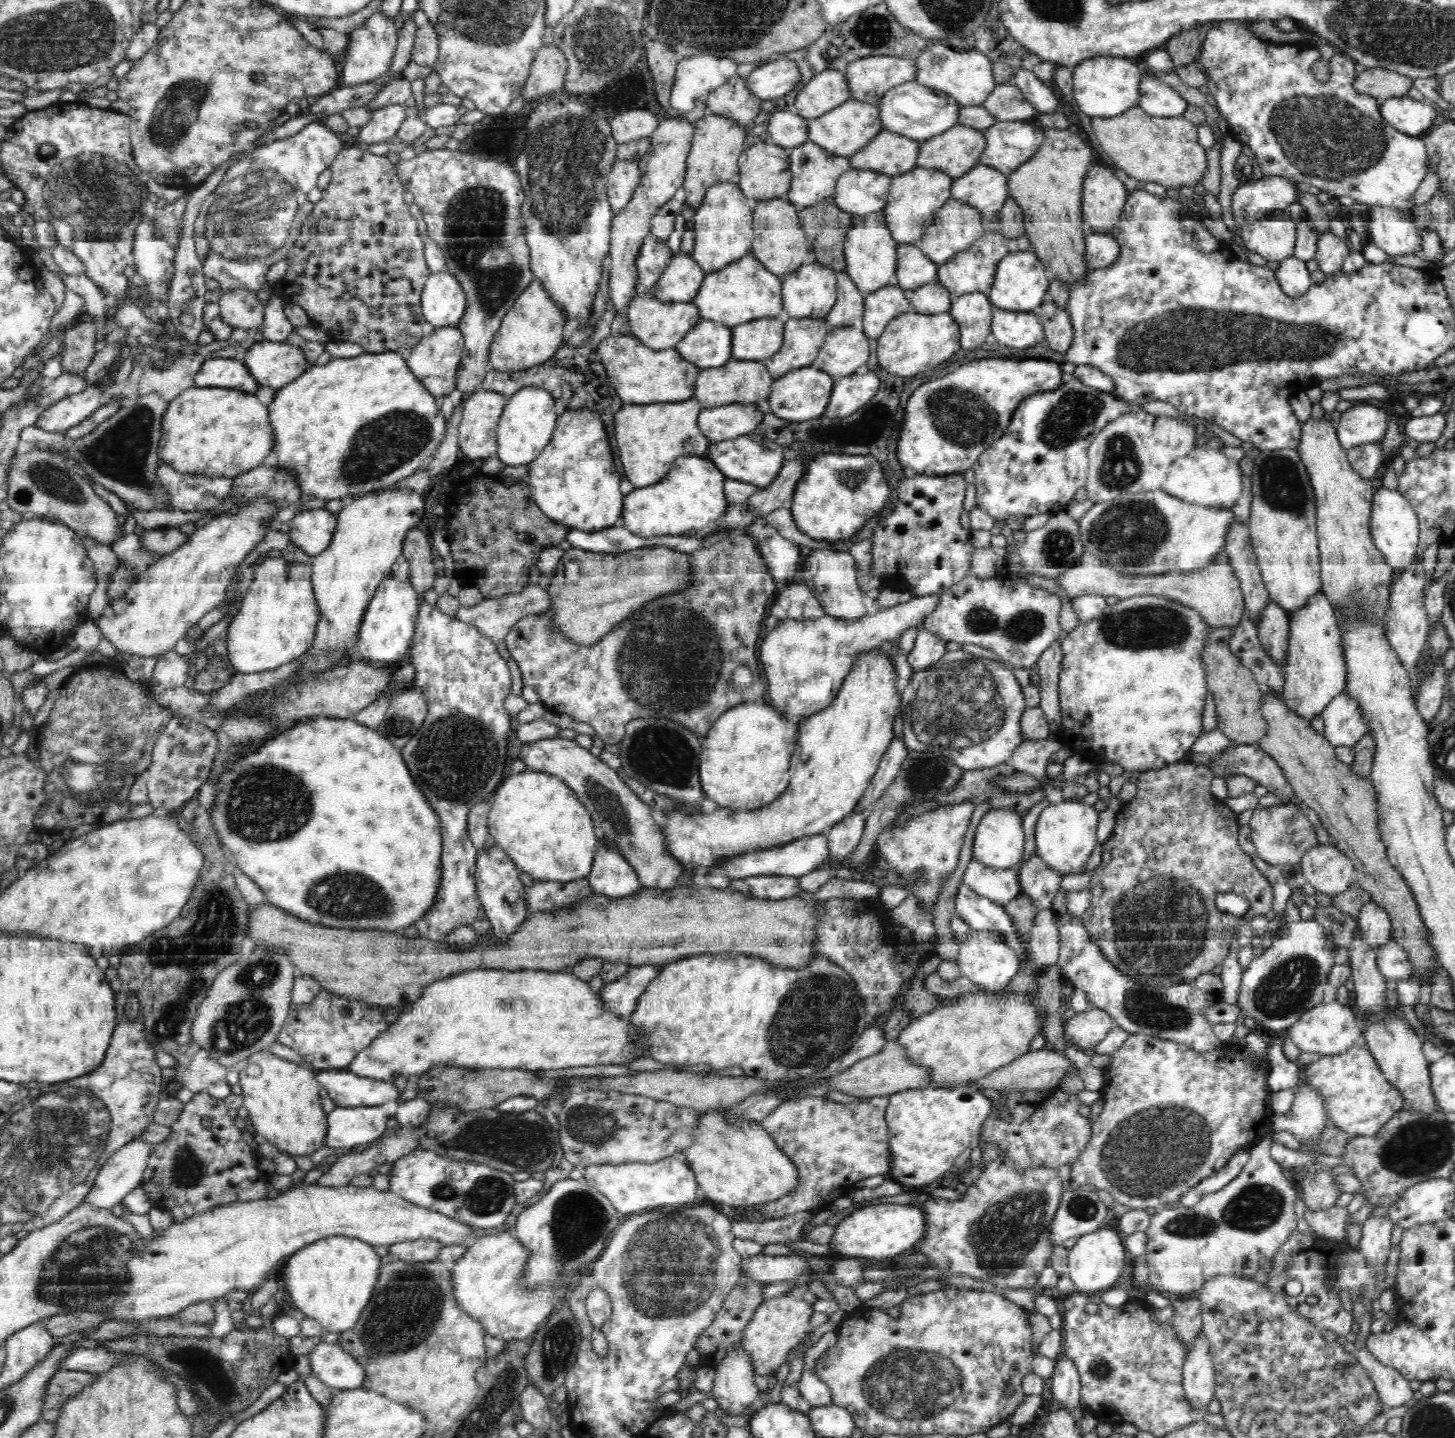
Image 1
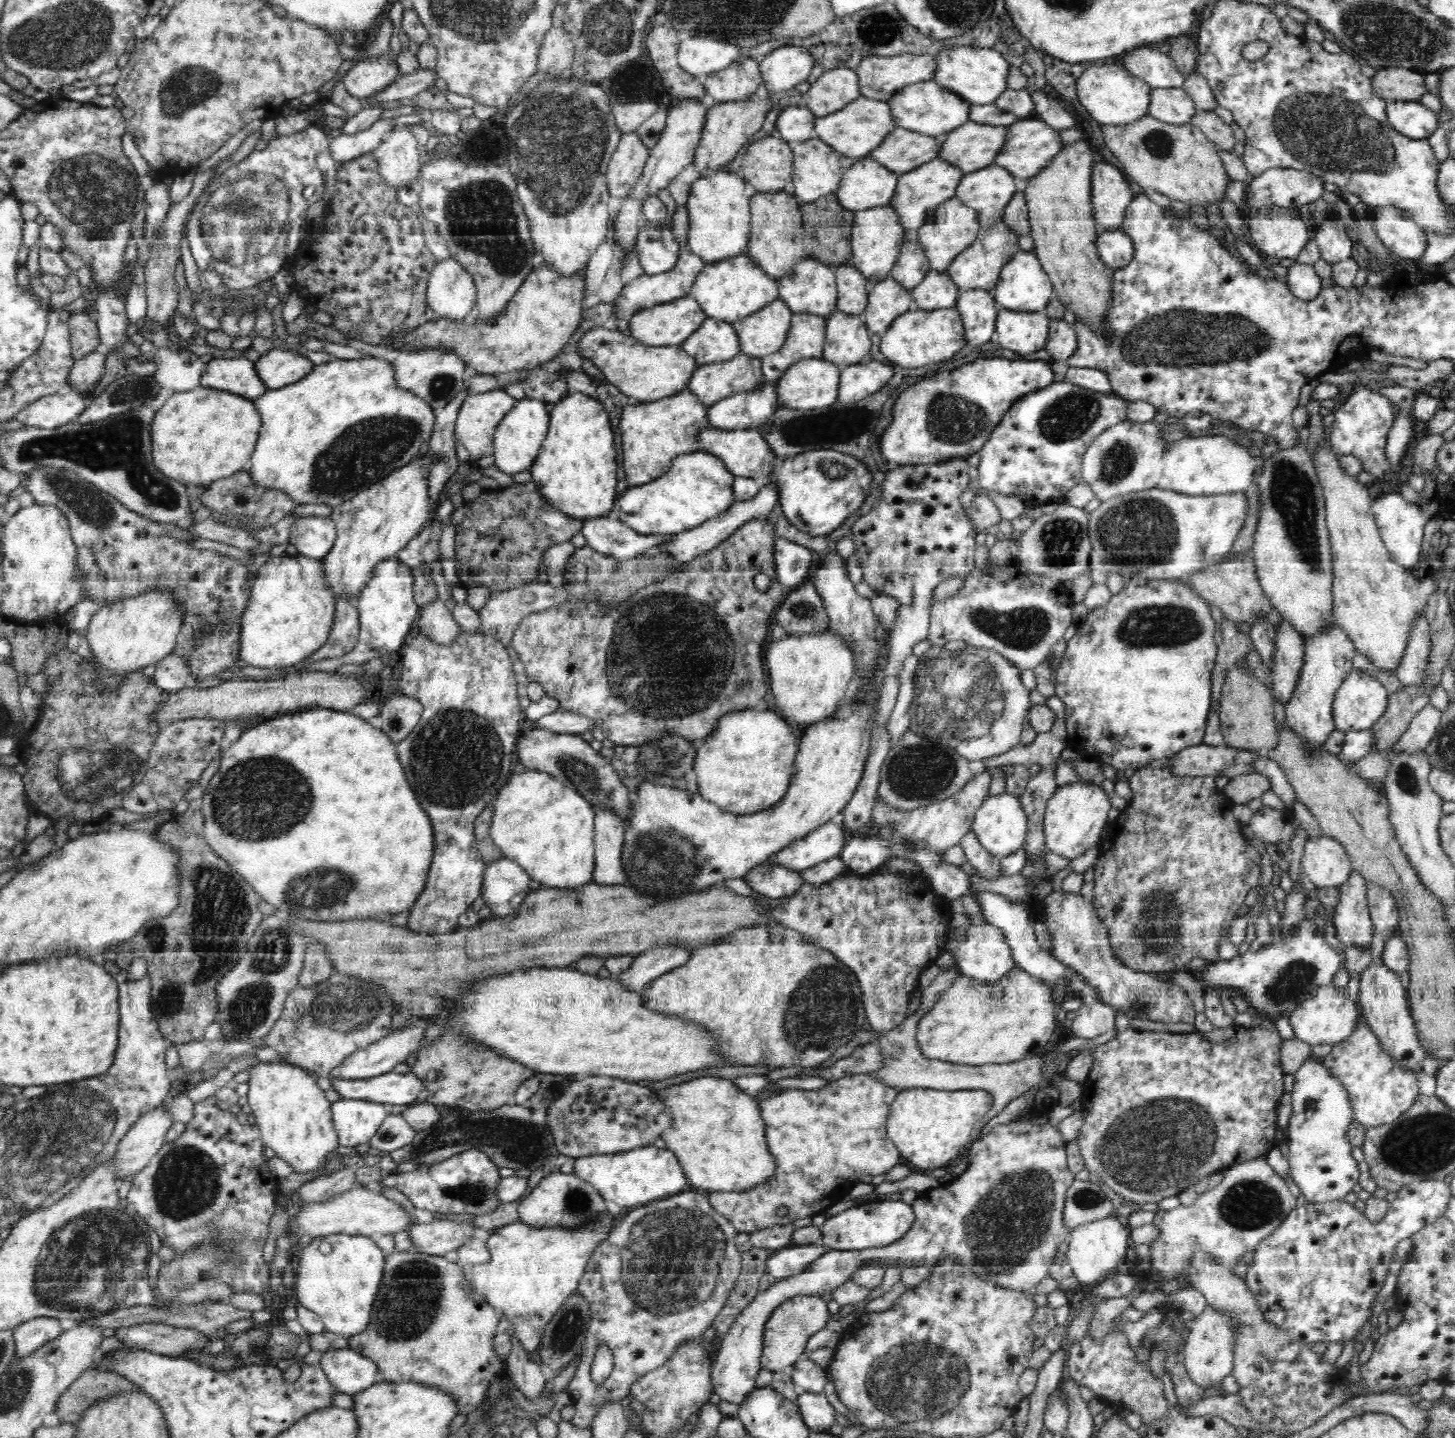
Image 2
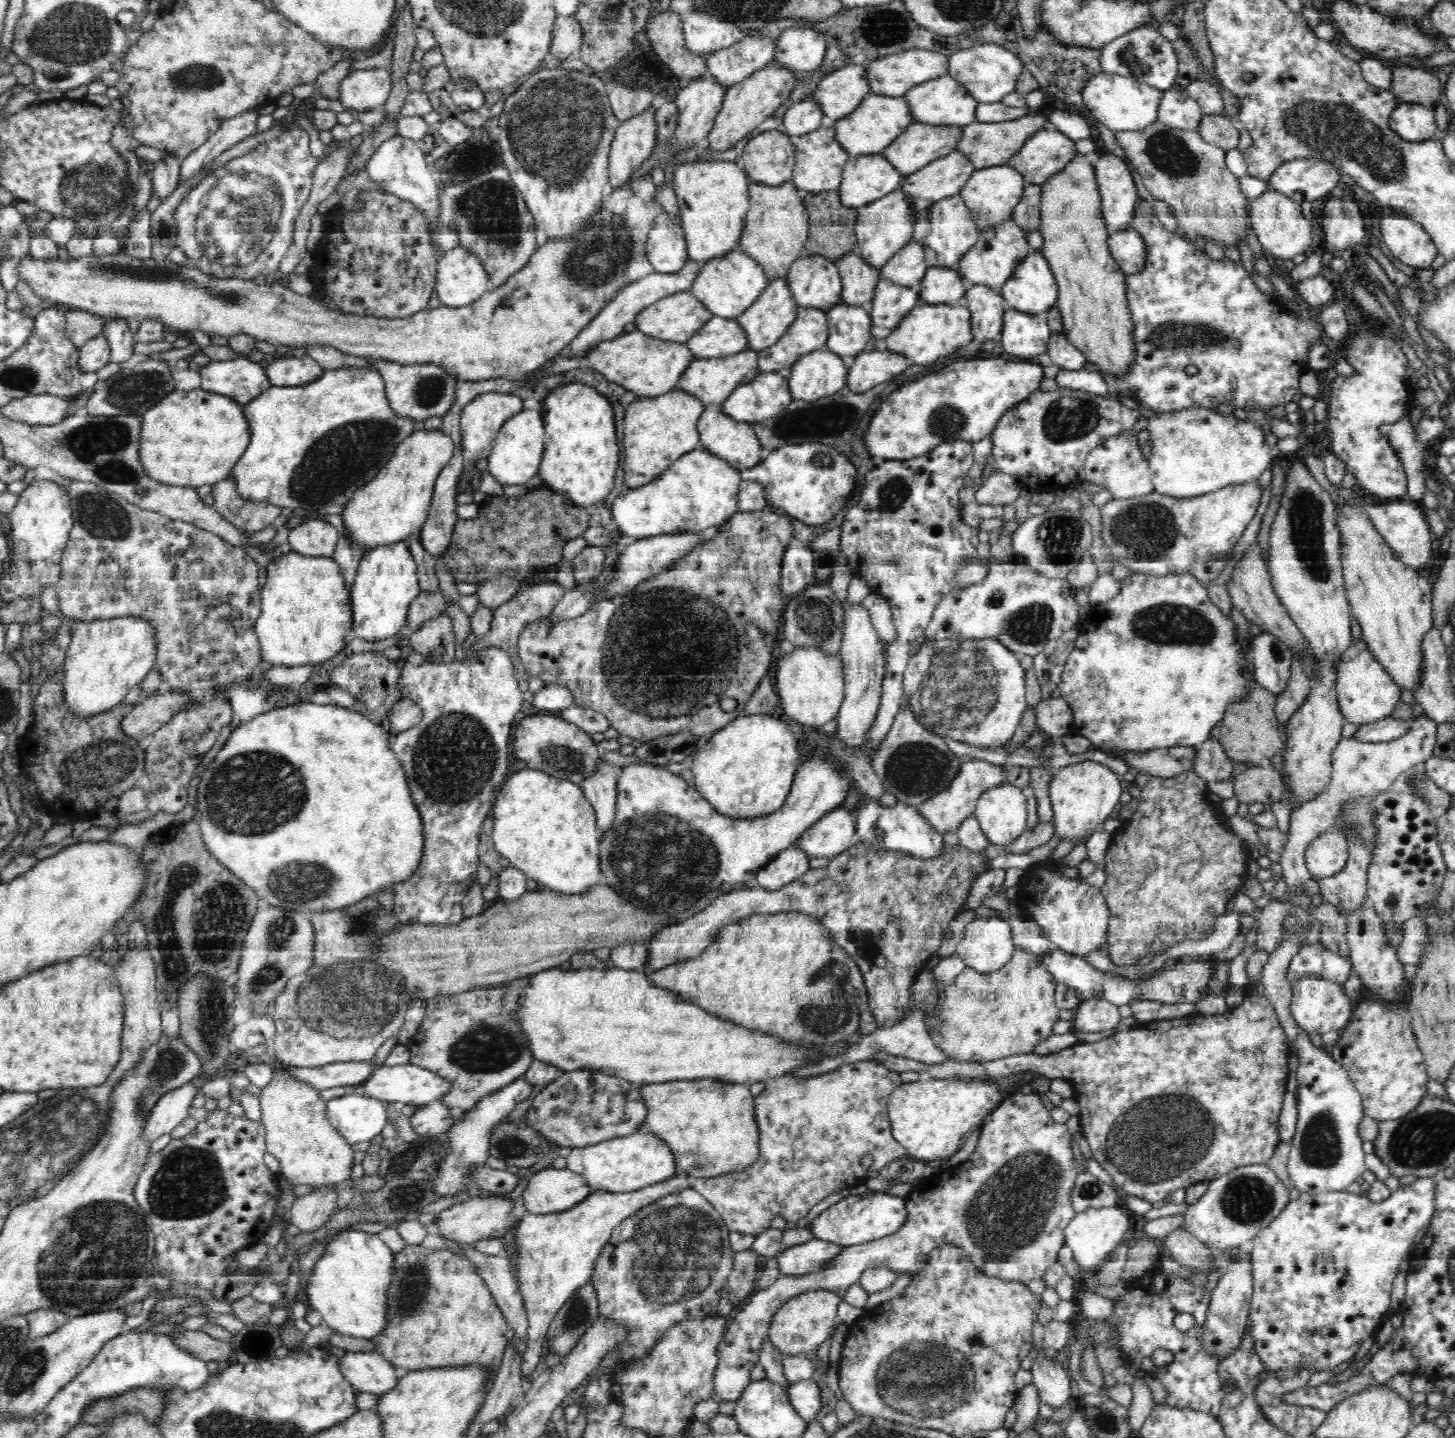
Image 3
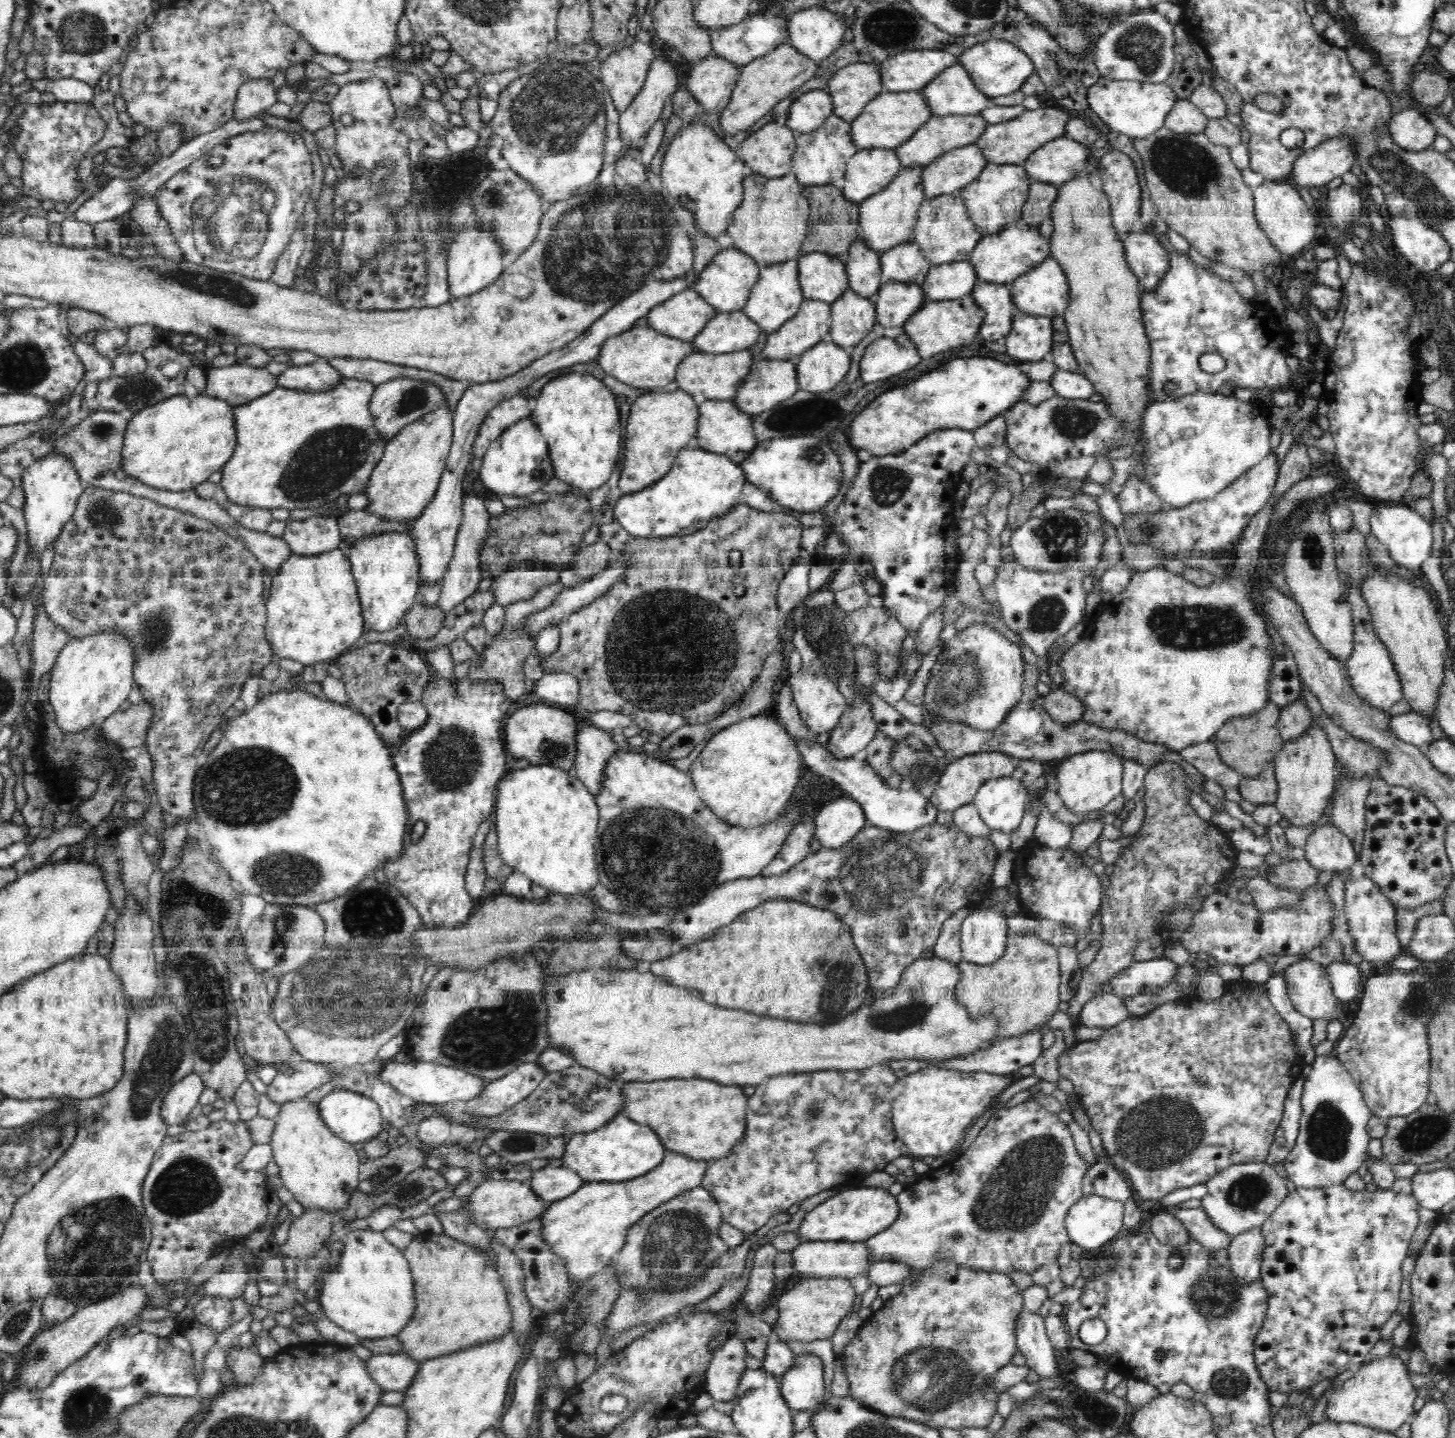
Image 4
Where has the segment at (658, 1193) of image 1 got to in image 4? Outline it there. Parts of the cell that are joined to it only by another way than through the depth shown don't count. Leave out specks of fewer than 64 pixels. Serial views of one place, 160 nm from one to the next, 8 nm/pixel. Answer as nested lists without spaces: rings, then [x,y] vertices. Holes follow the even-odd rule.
[[[616,1114],[604,1126],[584,1134],[574,1134],[565,1146],[562,1162],[564,1166],[572,1169],[581,1176],[585,1182],[626,1182],[654,1170],[664,1160],[665,1146],[660,1137],[648,1126],[634,1122],[628,1116]]]

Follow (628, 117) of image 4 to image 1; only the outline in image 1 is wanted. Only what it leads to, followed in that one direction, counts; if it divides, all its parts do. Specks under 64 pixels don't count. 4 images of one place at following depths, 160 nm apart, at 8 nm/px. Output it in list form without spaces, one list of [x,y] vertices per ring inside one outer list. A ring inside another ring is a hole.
[[[621,159],[613,164],[607,176],[607,199],[615,215],[620,214],[620,210],[624,210],[624,206],[632,200],[640,177],[638,159]]]

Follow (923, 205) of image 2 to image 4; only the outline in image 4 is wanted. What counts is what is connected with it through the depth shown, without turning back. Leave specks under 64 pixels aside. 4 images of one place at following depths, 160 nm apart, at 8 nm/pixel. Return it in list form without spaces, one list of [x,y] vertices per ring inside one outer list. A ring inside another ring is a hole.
[[[975,143],[948,150],[922,168],[925,198],[959,192],[974,181],[987,164],[983,151]]]

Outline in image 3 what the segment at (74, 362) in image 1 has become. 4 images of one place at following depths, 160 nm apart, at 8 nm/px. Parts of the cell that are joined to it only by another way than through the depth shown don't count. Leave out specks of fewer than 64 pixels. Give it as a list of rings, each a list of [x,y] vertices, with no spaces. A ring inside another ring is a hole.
[[[84,310],[67,311],[65,334],[78,349],[103,333],[104,320]]]

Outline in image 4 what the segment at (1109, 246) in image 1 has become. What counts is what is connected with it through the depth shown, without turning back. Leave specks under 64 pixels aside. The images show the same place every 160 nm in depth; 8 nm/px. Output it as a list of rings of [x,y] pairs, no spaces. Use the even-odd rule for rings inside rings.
[[[1148,230],[1130,231],[1121,242],[1127,265],[1140,280],[1140,290],[1152,292],[1164,280],[1164,275],[1170,269],[1170,251]]]

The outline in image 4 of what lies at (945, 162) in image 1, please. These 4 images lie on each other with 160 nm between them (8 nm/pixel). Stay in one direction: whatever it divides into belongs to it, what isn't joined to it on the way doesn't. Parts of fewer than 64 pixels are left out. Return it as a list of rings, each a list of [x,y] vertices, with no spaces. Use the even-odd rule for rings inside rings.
[[[1058,107],[1026,109],[1020,116],[1009,121],[988,125],[975,143],[983,151],[984,158],[992,164],[1022,164],[1028,156],[1042,145],[1066,134],[1067,122],[1072,116]]]

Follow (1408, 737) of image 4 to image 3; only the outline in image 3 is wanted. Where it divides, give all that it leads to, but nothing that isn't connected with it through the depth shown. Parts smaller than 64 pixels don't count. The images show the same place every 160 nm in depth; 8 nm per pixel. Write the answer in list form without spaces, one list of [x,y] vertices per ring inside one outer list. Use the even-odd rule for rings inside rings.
[[[1391,716],[1358,727],[1353,735],[1358,742],[1390,742],[1406,734],[1412,720],[1396,720]]]

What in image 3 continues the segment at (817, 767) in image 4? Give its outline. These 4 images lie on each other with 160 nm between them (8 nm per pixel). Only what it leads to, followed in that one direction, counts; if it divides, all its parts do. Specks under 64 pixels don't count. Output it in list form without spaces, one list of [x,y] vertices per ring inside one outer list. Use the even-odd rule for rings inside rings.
[[[866,797],[866,802],[858,809],[856,822],[856,841],[867,846],[880,846],[884,850],[895,850],[915,855],[916,858],[936,858],[944,844],[942,836],[932,829],[918,808],[898,803],[892,808],[883,807],[880,801],[872,801]]]

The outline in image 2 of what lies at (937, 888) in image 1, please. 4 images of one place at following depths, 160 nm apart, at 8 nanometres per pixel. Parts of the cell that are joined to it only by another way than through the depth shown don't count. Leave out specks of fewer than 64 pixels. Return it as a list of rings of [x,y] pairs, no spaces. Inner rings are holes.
[[[980,772],[980,774],[974,776],[971,782],[966,784],[961,792],[954,794],[951,798],[906,812],[898,811],[892,806],[880,803],[877,800],[874,811],[872,811],[872,822],[878,828],[889,824],[894,830],[894,837],[904,839],[912,845],[927,846],[935,854],[944,854],[952,846],[958,845],[961,839],[971,832],[976,811],[981,808],[981,804],[989,796],[991,781],[992,775]]]

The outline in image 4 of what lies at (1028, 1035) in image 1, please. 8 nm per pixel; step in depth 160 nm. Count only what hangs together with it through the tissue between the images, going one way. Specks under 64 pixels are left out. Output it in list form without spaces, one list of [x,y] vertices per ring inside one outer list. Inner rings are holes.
[[[1020,934],[1009,937],[1006,940],[1004,954],[992,962],[992,964],[974,964],[968,961],[960,961],[957,967],[960,971],[960,980],[955,988],[955,999],[960,1006],[966,1006],[971,1018],[980,1014],[994,1014],[999,1017],[1000,1041],[1020,1036],[1032,1030],[1038,1030],[1042,1024],[1046,1024],[1058,1011],[1059,984],[1061,972],[1059,971],[1058,948],[1054,945],[1036,938],[1033,934]]]

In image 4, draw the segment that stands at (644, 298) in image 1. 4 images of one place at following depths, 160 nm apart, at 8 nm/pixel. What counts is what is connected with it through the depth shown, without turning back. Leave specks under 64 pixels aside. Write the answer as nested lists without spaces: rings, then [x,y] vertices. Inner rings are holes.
[[[687,289],[650,310],[646,318],[656,332],[692,342],[718,312],[698,292]]]

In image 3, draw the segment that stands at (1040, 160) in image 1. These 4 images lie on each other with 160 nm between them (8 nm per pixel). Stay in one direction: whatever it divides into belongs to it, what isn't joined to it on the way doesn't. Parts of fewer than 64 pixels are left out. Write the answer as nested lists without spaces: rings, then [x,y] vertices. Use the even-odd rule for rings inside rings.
[[[1078,153],[1056,176],[1041,184],[1040,224],[1038,232],[1043,236],[1041,253],[1047,258],[1058,286],[1055,308],[1063,321],[1063,332],[1068,341],[1085,355],[1089,365],[1100,374],[1126,377],[1135,365],[1136,340],[1132,334],[1132,312],[1128,309],[1127,274],[1120,268],[1108,246],[1109,234],[1102,218],[1101,196],[1090,160]]]

